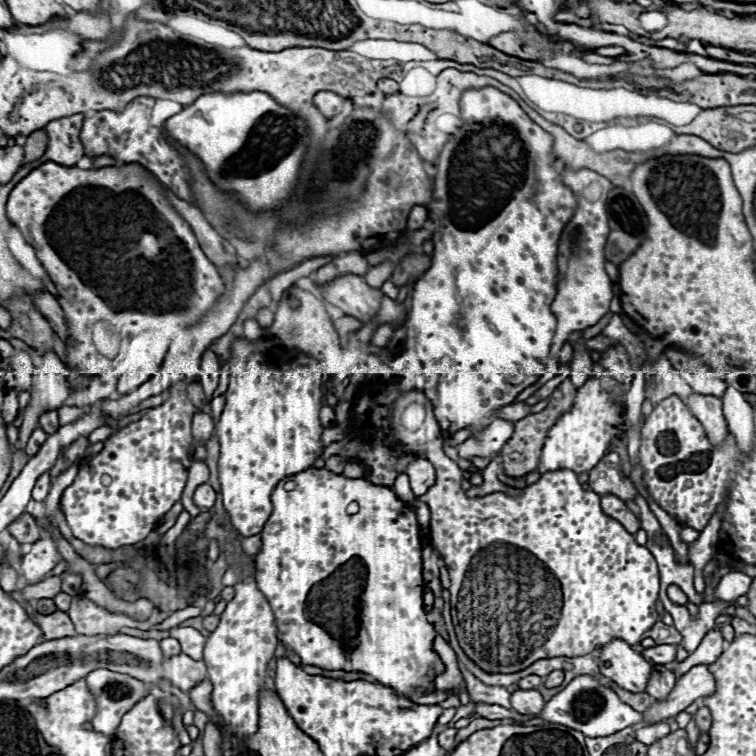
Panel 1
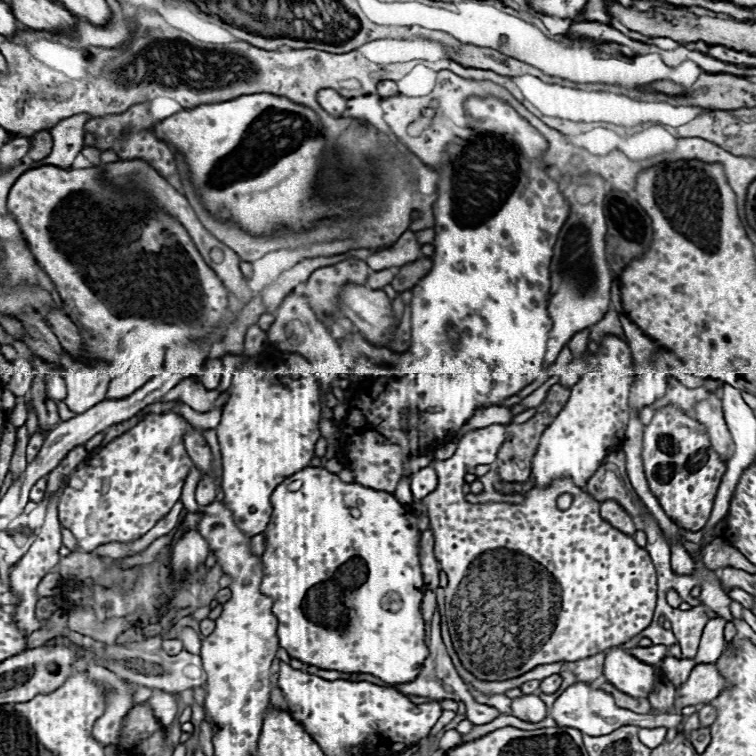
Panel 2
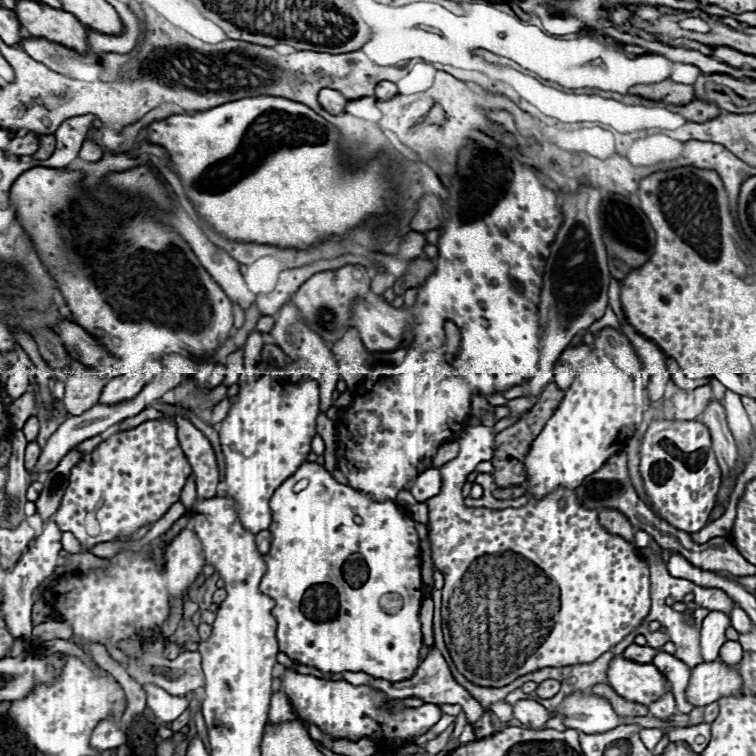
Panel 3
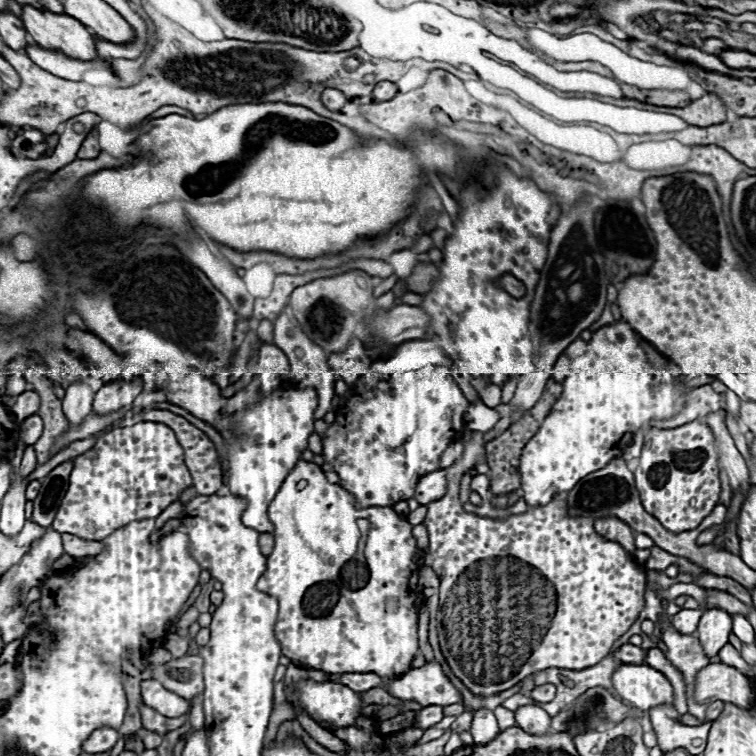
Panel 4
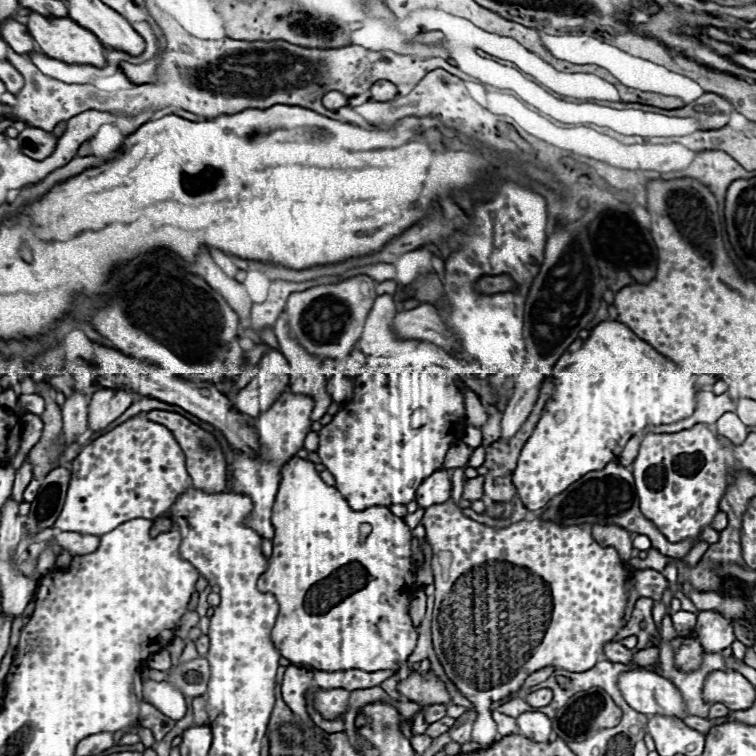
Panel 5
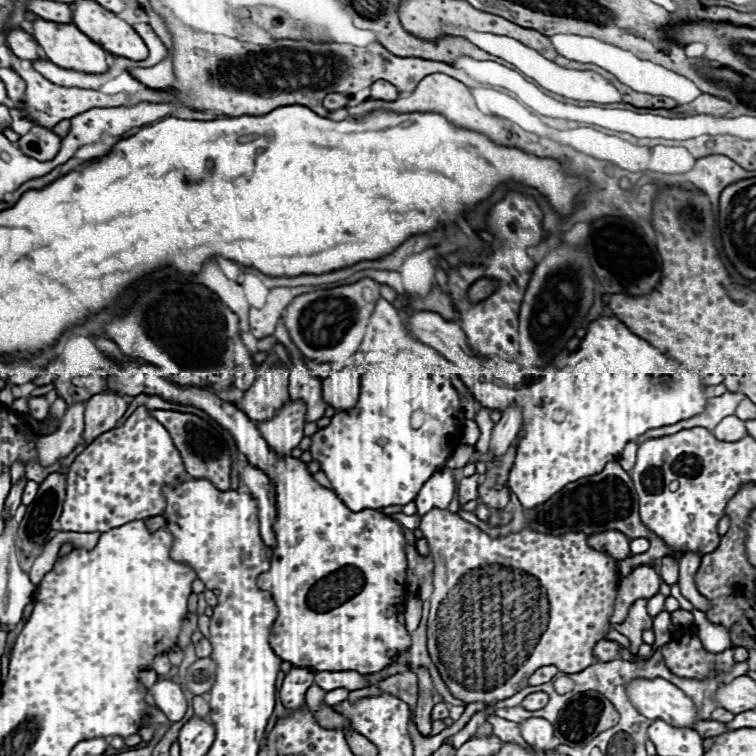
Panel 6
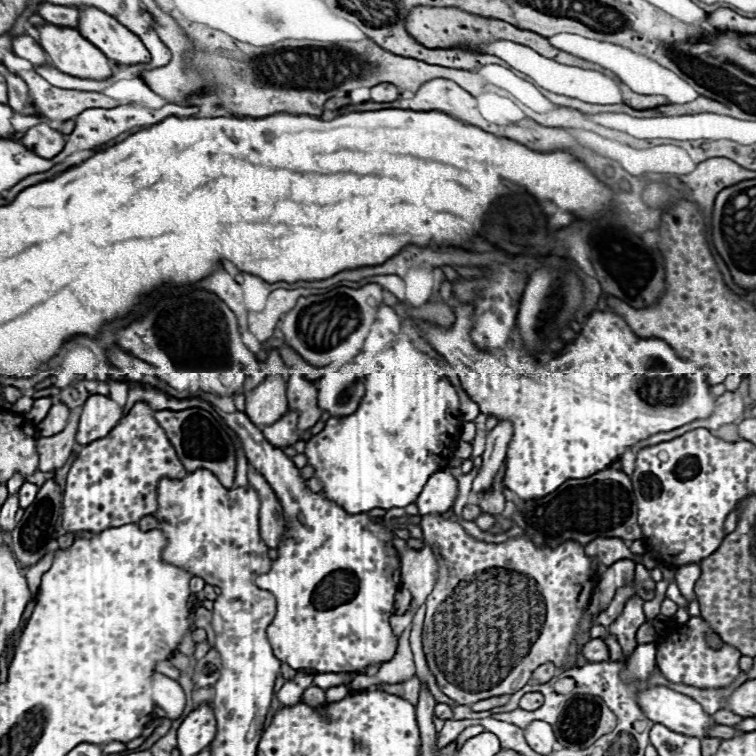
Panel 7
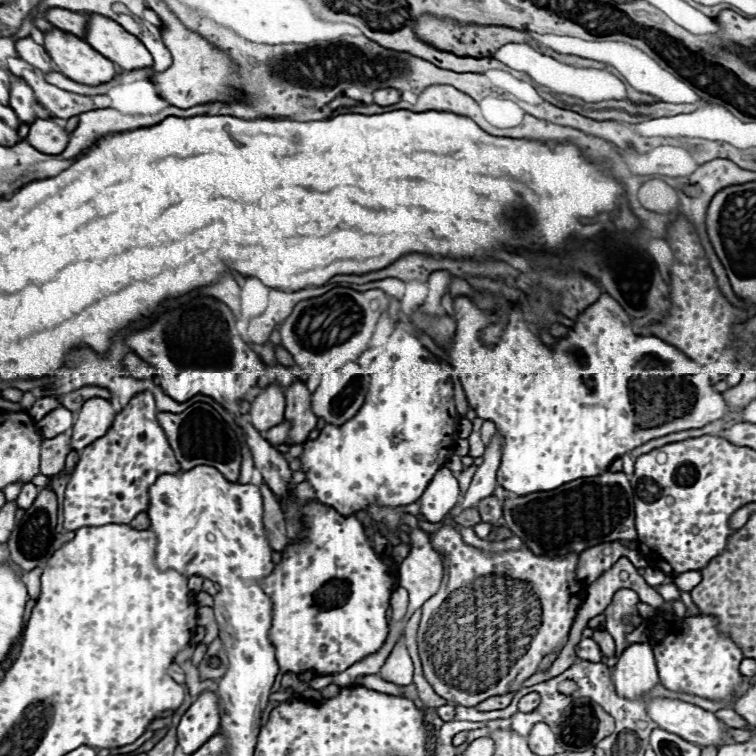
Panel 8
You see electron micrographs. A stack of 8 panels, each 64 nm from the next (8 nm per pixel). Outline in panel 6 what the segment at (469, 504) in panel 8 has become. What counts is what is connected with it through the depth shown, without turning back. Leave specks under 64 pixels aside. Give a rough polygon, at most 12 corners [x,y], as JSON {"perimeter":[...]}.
{"perimeter":[[508,406],[494,426],[490,452],[496,456],[516,440],[522,408]]}

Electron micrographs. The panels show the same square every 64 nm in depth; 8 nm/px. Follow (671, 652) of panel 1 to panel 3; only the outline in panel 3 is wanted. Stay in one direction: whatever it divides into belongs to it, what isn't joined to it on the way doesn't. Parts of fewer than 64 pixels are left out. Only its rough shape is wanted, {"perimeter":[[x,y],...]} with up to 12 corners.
{"perimeter":[[650,646],[626,648],[624,656],[638,660],[640,664],[650,664],[660,650]]}

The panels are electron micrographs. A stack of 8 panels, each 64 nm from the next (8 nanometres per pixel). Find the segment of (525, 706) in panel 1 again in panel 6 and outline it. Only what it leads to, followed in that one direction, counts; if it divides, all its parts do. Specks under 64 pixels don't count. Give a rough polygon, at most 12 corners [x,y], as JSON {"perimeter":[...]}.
{"perimeter":[[546,718],[520,724],[522,738],[536,750],[548,750],[554,728]]}

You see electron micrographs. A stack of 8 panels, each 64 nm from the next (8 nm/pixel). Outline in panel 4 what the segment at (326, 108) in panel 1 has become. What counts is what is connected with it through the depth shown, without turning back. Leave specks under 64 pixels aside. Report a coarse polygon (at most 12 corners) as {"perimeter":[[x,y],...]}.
{"perimeter":[[326,88],[322,104],[330,111],[339,111],[346,96],[336,89]]}

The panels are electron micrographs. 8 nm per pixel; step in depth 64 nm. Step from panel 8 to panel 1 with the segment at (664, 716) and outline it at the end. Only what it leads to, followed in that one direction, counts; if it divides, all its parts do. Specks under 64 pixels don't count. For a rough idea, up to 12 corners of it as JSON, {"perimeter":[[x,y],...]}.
{"perimeter":[[624,640],[600,648],[600,674],[644,692],[650,662]]}

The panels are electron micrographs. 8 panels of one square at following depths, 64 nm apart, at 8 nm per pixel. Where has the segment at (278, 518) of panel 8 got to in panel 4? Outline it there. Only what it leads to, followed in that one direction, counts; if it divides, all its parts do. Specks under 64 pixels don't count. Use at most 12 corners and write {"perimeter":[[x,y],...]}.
{"perimeter":[[276,388],[230,416],[228,486],[244,526],[308,448],[318,394]]}

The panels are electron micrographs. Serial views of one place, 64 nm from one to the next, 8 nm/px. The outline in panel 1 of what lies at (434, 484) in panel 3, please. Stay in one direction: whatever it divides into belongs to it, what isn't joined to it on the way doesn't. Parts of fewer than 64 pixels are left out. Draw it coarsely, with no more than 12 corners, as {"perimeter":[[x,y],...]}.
{"perimeter":[[412,458],[404,474],[416,496],[434,484],[434,466],[426,458]]}

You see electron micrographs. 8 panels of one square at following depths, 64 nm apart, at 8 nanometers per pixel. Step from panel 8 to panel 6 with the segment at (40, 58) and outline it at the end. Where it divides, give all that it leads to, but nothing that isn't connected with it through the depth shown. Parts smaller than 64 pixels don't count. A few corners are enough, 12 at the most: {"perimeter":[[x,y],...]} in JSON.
{"perimeter":[[22,28],[6,30],[6,44],[18,58],[36,60],[38,44]]}

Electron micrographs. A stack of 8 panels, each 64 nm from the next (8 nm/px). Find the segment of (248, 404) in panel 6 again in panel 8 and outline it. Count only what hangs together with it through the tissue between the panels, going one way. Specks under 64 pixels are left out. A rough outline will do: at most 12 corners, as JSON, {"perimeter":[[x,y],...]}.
{"perimeter":[[270,384],[252,400],[250,422],[268,430],[284,420],[284,390]]}

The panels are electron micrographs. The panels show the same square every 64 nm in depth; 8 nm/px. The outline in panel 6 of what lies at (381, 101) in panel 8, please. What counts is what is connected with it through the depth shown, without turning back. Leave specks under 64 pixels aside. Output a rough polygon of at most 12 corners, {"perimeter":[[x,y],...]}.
{"perimeter":[[390,82],[372,84],[372,100],[396,100],[398,90]]}

